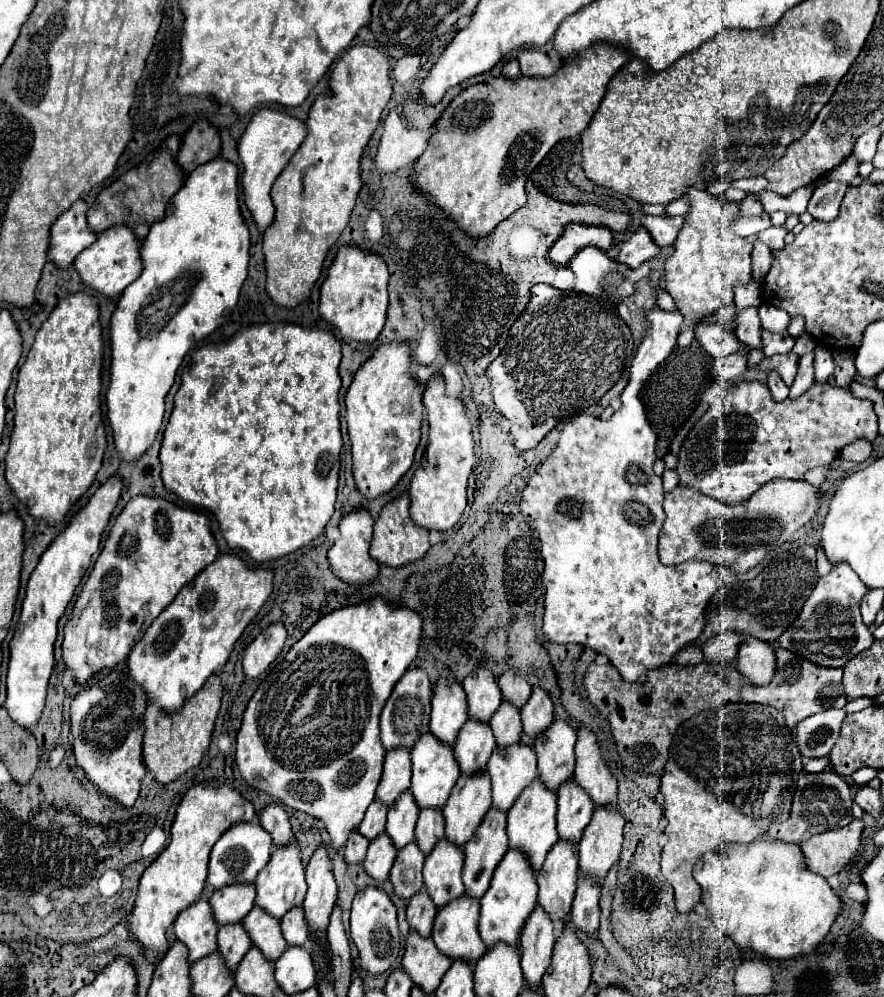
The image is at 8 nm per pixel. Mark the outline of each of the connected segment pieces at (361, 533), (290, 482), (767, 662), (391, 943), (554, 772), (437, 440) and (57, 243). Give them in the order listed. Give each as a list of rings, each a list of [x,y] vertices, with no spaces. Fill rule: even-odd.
[[[358,510],[358,512],[344,516],[340,526],[338,526],[340,528],[340,540],[336,540],[334,546],[328,550],[328,562],[330,562],[332,572],[340,580],[344,580],[346,584],[364,586],[364,584],[370,584],[372,580],[378,578],[378,564],[368,554],[370,540],[372,540],[372,526],[374,526],[374,520],[364,510]]]
[[[264,324],[264,326],[250,326],[240,330],[232,340],[216,346],[202,346],[192,352],[190,364],[182,372],[180,390],[174,396],[174,410],[164,430],[164,440],[160,448],[160,464],[162,464],[162,482],[164,488],[176,494],[184,504],[200,508],[212,514],[220,526],[220,532],[230,548],[240,548],[252,558],[256,564],[266,560],[282,558],[292,554],[312,540],[316,540],[324,526],[328,524],[338,490],[338,470],[340,470],[340,450],[342,450],[342,434],[340,434],[340,342],[334,338],[332,332],[302,328],[294,324]]]
[[[744,638],[736,656],[738,672],[756,686],[768,684],[774,676],[774,648],[762,640]]]
[[[364,888],[356,894],[352,902],[352,916],[350,916],[350,940],[356,944],[360,954],[360,968],[376,978],[388,972],[400,952],[398,942],[398,922],[396,922],[396,908],[390,898],[380,888]]]
[[[554,720],[554,724],[534,742],[534,752],[538,756],[538,780],[542,780],[546,790],[558,794],[560,786],[572,780],[576,764],[574,746],[576,732],[562,720]]]
[[[434,376],[422,398],[430,432],[428,432],[428,448],[420,468],[414,472],[410,482],[410,518],[416,526],[426,530],[446,532],[454,528],[466,508],[466,486],[468,476],[474,466],[474,436],[470,428],[470,420],[466,416],[466,406],[460,398],[446,396],[444,392],[444,378]]]
[[[78,200],[52,224],[48,260],[54,266],[68,268],[84,248],[96,242],[96,234],[86,224],[86,210],[86,202]]]

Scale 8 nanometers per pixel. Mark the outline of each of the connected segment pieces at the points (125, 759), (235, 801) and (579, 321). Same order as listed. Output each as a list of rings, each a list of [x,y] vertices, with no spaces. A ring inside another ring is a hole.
[[[114,668],[102,676],[94,686],[82,690],[70,706],[70,726],[72,726],[72,752],[78,768],[84,770],[86,778],[108,798],[124,808],[134,806],[140,782],[146,774],[142,764],[142,736],[144,736],[144,716],[146,704],[142,704],[142,692],[130,684],[124,668]]]
[[[196,784],[192,786],[176,812],[176,820],[172,824],[172,836],[170,844],[164,848],[164,852],[144,870],[138,886],[138,898],[134,904],[134,910],[128,918],[130,924],[130,940],[136,942],[146,960],[150,964],[158,964],[170,944],[166,938],[168,928],[174,924],[176,916],[200,900],[200,894],[204,890],[206,878],[208,878],[208,858],[210,850],[216,844],[216,840],[230,830],[234,824],[252,822],[256,818],[256,810],[252,802],[244,800],[238,792],[232,788],[212,788],[208,784]]]
[[[536,284],[530,290],[530,302],[508,332],[506,346],[486,370],[494,404],[500,414],[512,422],[510,434],[514,436],[514,448],[532,450],[556,424],[596,404],[628,370],[632,356],[632,336],[616,310],[616,302]]]

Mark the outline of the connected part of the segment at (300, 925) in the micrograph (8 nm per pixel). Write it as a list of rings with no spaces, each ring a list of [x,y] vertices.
[[[302,906],[294,908],[294,912],[288,912],[284,916],[284,920],[280,920],[280,924],[282,924],[282,934],[290,946],[310,948],[308,936],[306,936],[306,920],[304,920]]]

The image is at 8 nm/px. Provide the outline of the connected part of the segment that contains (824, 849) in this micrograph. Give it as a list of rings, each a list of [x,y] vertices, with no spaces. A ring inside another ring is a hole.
[[[852,820],[850,826],[822,832],[800,842],[798,846],[806,858],[806,866],[824,878],[838,874],[858,850],[862,830],[862,820]]]

